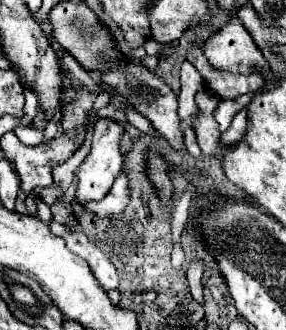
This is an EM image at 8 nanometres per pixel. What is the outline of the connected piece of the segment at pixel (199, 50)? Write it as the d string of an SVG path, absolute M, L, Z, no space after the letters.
M194 44L186 56L188 62L192 62L196 66L196 70L200 72L204 84L208 86L208 90L212 90L212 94L216 94L218 98L226 100L226 98L238 98L246 92L258 90L256 84L262 84L262 76L260 74L232 74L226 70L216 70L206 58L204 58L204 48L202 44Z

